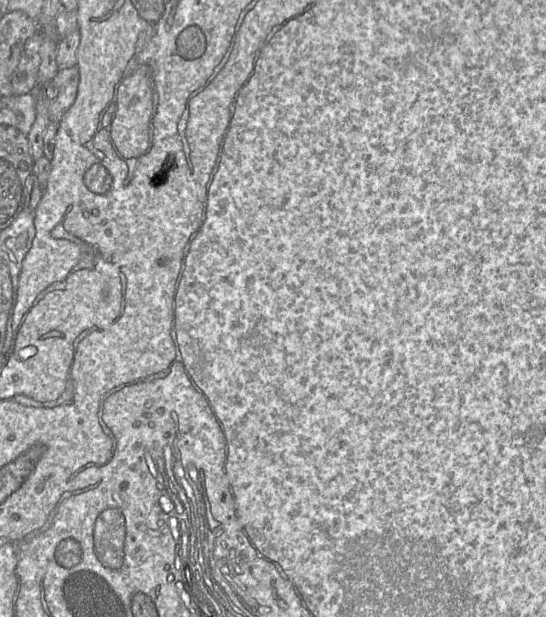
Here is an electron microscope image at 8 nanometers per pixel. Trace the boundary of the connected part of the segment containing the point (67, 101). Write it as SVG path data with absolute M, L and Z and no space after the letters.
M77 66L60 69L57 75L38 92L39 100L46 106L49 120L59 124L73 105L79 85L80 75Z

